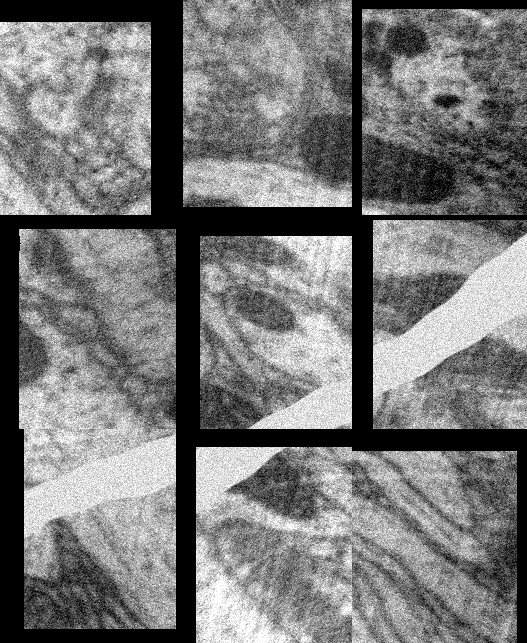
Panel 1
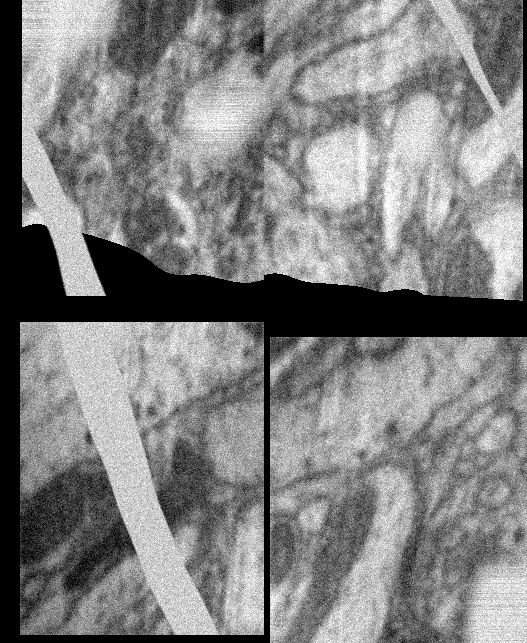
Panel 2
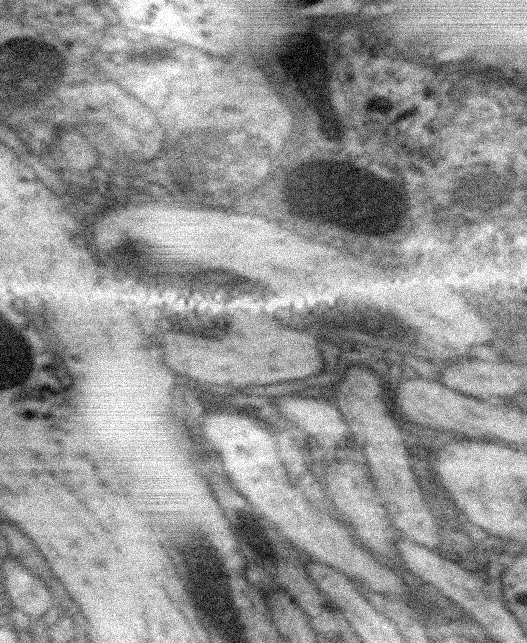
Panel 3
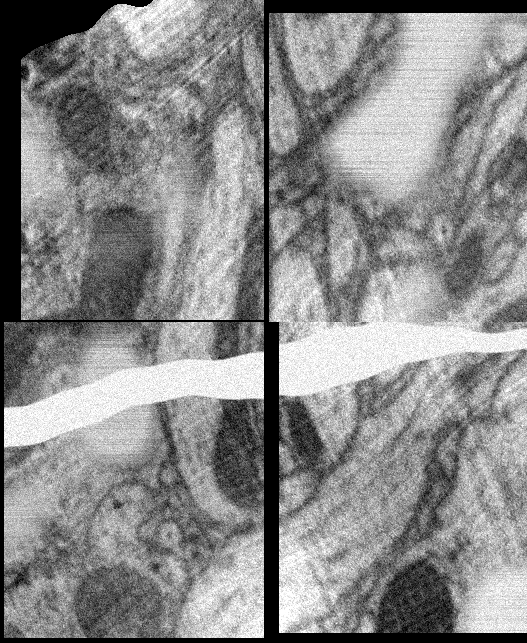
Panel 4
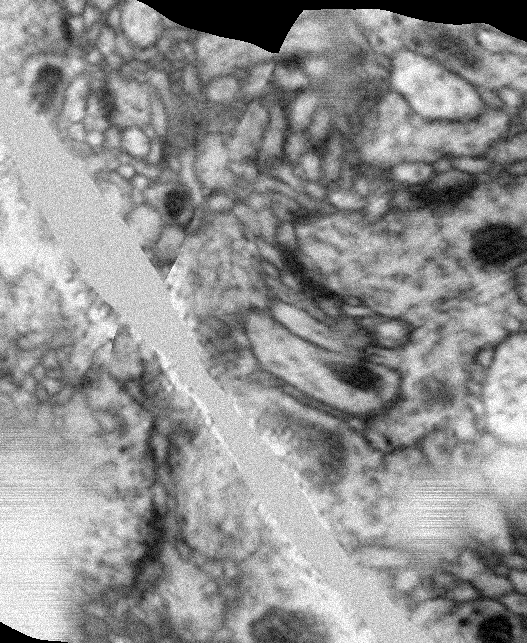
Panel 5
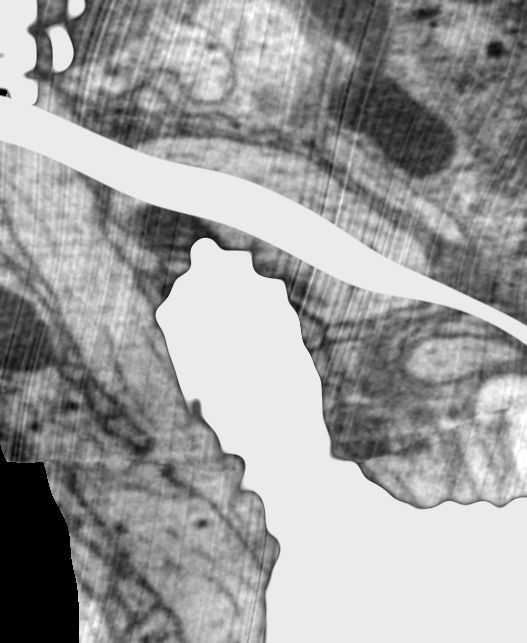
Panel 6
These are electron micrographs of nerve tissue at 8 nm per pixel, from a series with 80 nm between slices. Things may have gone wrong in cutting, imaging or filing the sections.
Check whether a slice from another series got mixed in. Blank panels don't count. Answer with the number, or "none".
5

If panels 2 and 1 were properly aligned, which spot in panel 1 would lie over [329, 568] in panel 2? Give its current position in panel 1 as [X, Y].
[257, 251]

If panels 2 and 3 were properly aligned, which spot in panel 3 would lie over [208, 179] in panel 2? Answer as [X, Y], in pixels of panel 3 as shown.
[496, 120]

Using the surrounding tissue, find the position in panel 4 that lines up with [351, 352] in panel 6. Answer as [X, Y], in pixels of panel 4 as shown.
[279, 210]

